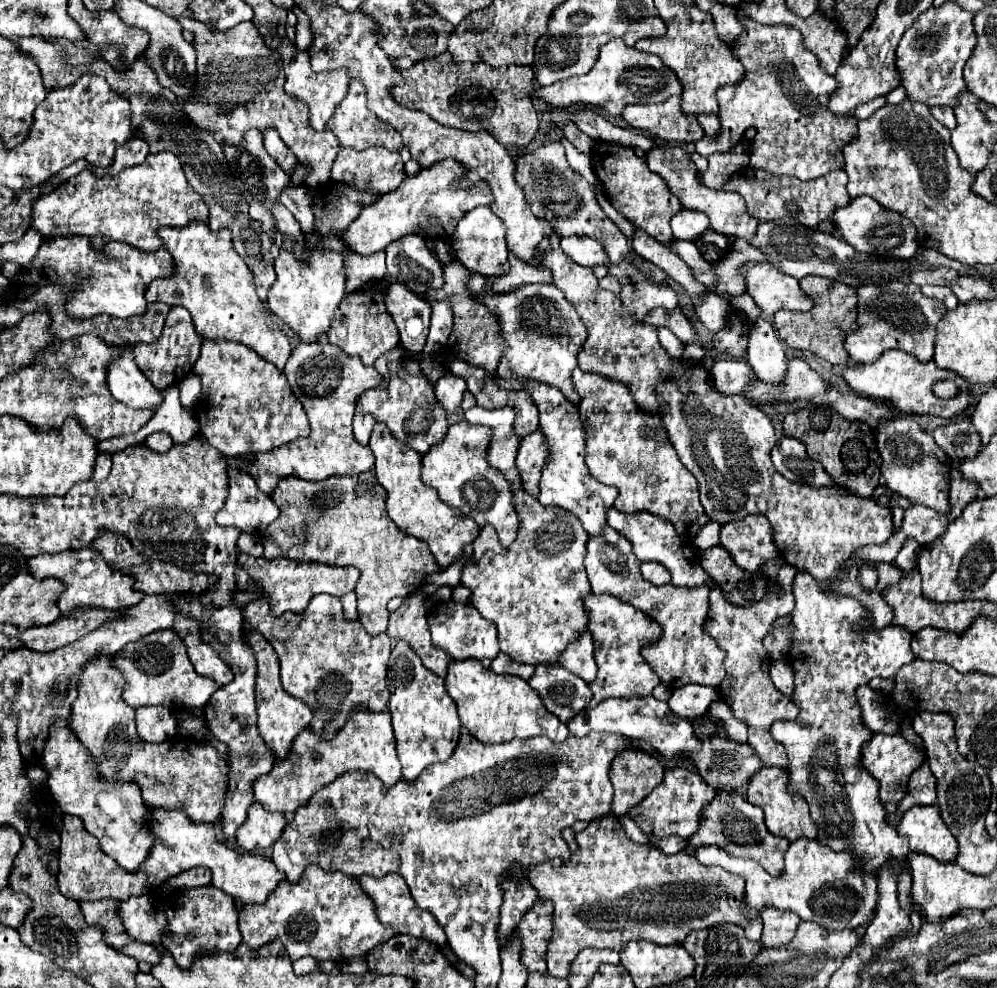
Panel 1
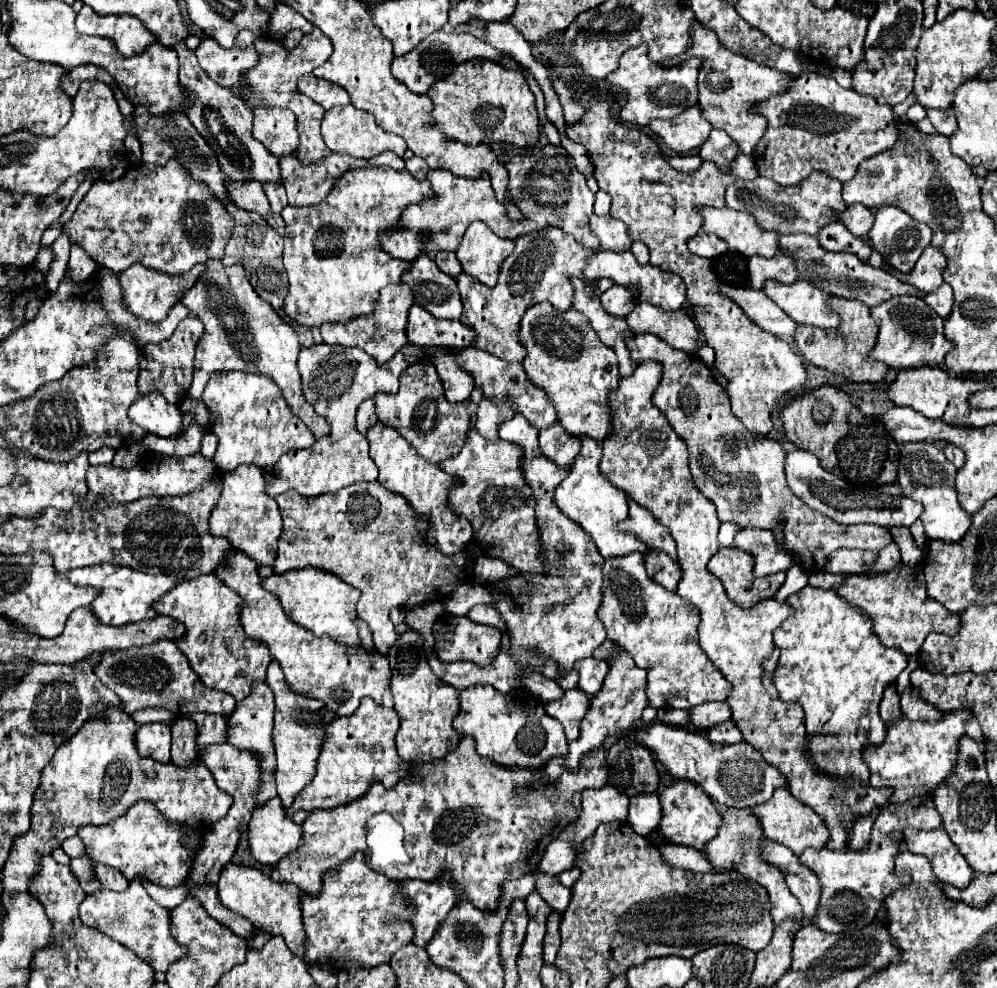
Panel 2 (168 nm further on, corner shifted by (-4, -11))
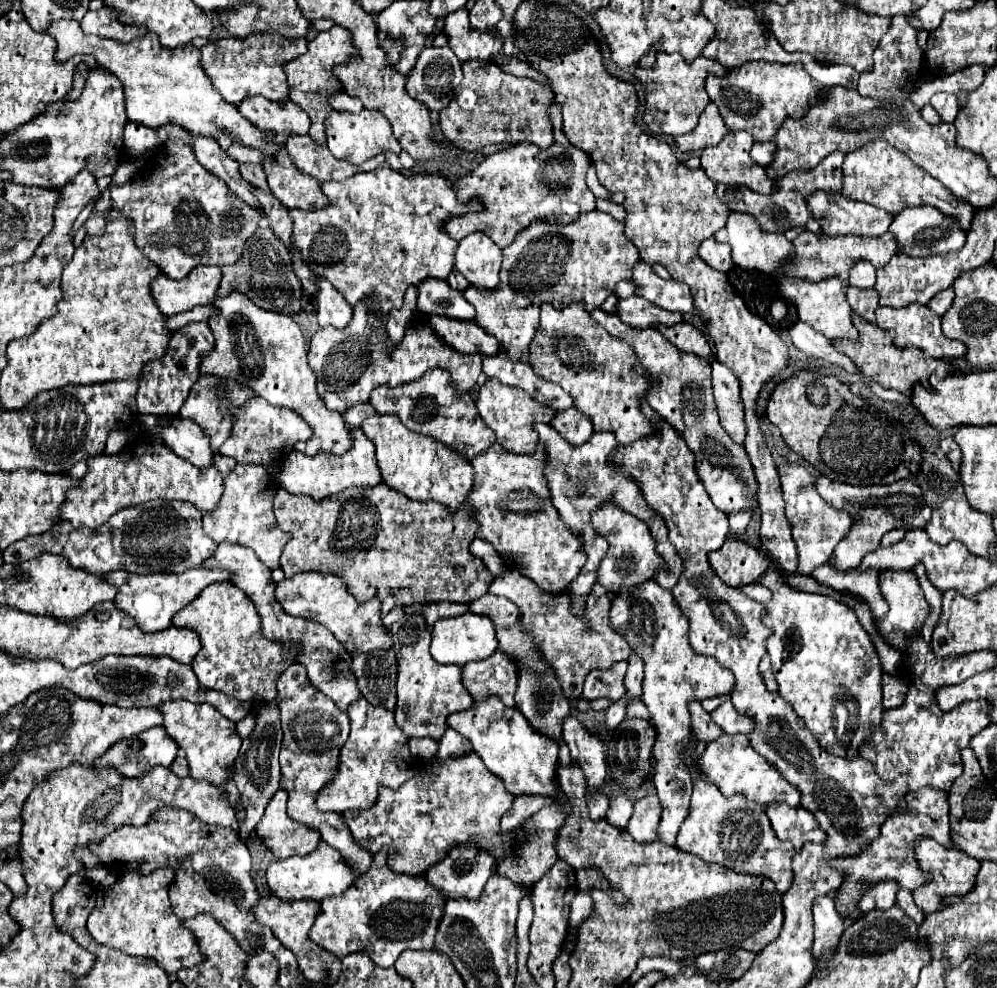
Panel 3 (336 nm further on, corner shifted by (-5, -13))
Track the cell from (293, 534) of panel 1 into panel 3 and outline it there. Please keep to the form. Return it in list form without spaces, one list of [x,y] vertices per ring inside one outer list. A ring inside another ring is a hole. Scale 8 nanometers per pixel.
[[[385,483],[375,487],[351,487],[341,495],[333,495],[323,501],[313,501],[307,495],[293,495],[285,489],[279,489],[273,511],[277,525],[293,535],[281,555],[281,569],[287,577],[303,571],[337,575],[347,581],[349,593],[359,603],[365,603],[371,597],[379,597],[383,613],[389,613],[393,607],[411,603],[451,601],[469,605],[471,601],[485,595],[493,581],[493,575],[485,563],[469,553],[469,545],[475,539],[475,531],[479,529],[471,513],[469,497],[465,497],[457,513],[451,513],[449,507],[437,501],[413,501],[393,491]]]

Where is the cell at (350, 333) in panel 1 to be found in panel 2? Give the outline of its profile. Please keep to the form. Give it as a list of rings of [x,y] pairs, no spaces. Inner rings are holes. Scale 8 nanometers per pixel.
[[[396,283],[396,285],[386,285],[384,289],[380,289],[380,295],[374,303],[374,311],[370,315],[362,315],[360,319],[352,319],[352,323],[348,325],[324,325],[320,327],[322,339],[328,345],[356,345],[360,349],[364,349],[370,357],[374,357],[378,361],[378,365],[384,365],[386,361],[390,361],[406,343],[406,317],[408,317],[408,307],[412,307],[412,291],[404,285],[404,283]]]

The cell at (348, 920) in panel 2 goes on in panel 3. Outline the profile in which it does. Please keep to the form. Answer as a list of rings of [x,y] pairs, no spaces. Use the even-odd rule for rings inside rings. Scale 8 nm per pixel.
[[[381,849],[373,859],[371,869],[365,875],[357,877],[357,881],[345,893],[325,897],[325,901],[321,901],[321,911],[309,933],[311,941],[321,945],[325,951],[337,955],[339,959],[343,959],[349,953],[363,951],[379,967],[391,967],[405,949],[433,949],[437,925],[445,913],[443,909],[445,897],[437,889],[433,889],[433,885],[427,883],[423,875],[411,877],[411,875],[391,871],[387,865],[387,857],[389,857],[387,849]]]

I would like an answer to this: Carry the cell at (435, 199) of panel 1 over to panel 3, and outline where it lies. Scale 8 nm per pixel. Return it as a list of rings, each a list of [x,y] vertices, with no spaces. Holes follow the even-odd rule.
[[[523,141],[509,149],[497,151],[485,157],[485,161],[473,173],[453,181],[453,189],[459,201],[477,199],[485,205],[485,211],[479,215],[453,219],[449,225],[445,225],[445,231],[455,241],[461,241],[469,233],[481,231],[499,247],[507,247],[513,243],[513,237],[533,219],[571,223],[581,213],[595,209],[595,197],[585,185],[585,173],[589,165],[591,155],[573,145],[563,147],[555,143],[549,149],[539,149],[537,145]]]

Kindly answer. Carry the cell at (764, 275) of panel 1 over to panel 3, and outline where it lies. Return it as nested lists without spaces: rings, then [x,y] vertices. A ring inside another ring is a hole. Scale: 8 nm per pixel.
[[[785,277],[781,281],[781,295],[791,301],[795,307],[797,307],[797,315],[799,315],[799,321],[807,323],[809,327],[813,327],[815,331],[823,333],[829,341],[835,341],[835,339],[857,339],[857,329],[853,325],[853,311],[847,303],[847,291],[849,283],[841,277],[829,277],[825,281],[819,281],[819,283],[811,283],[811,281],[803,281],[803,279],[797,279],[797,277]]]

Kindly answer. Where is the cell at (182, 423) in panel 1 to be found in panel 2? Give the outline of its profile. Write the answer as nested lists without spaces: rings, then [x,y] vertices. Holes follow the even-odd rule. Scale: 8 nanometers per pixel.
[[[104,447],[104,451],[92,452],[92,455],[88,455],[88,461],[90,465],[108,465],[112,461],[112,449]]]

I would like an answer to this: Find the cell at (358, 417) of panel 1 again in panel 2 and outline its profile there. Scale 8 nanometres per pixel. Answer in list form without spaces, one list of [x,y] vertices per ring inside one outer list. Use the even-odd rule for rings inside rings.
[[[366,399],[358,407],[358,415],[356,415],[356,429],[358,429],[358,433],[366,435],[366,431],[378,423],[378,419],[374,415],[374,407],[376,407],[374,399]]]

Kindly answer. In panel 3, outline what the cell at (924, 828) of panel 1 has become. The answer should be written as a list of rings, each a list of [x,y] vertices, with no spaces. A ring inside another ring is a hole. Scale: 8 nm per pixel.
[[[919,839],[917,845],[915,845],[915,853],[917,853],[919,867],[933,875],[931,883],[922,885],[917,888],[917,891],[913,891],[914,901],[924,913],[932,913],[939,908],[941,909],[943,907],[942,900],[945,897],[967,895],[973,889],[973,885],[977,881],[977,871],[979,871],[979,861],[977,859],[969,857],[967,853],[963,853],[955,847],[953,849],[943,847],[933,839]]]

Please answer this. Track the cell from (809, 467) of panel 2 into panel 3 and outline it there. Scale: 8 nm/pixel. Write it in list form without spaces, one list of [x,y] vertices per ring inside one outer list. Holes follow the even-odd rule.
[[[819,477],[817,479],[817,491],[821,493],[821,497],[837,509],[845,509],[849,515],[853,515],[853,509],[861,509],[861,525],[853,525],[851,533],[845,541],[841,541],[841,545],[837,545],[835,553],[833,553],[833,567],[837,571],[853,571],[859,567],[861,559],[879,547],[879,541],[883,537],[883,533],[895,529],[895,527],[903,527],[903,529],[923,529],[929,519],[931,519],[931,507],[925,503],[923,499],[923,489],[911,481],[911,479],[903,479],[903,481],[895,481],[891,485],[873,485],[873,487],[853,487],[847,483],[839,483],[839,481],[831,481],[827,477]]]

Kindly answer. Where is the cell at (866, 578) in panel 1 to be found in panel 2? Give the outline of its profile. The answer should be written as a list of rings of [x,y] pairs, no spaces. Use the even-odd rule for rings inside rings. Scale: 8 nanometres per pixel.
[[[900,565],[892,571],[880,573],[876,577],[858,577],[852,575],[848,579],[842,579],[840,575],[832,575],[828,571],[810,575],[808,583],[812,587],[820,589],[834,589],[840,593],[850,605],[862,607],[866,615],[874,621],[874,633],[886,647],[894,647],[904,651],[906,655],[916,655],[926,639],[928,633],[944,633],[944,635],[956,635],[960,631],[960,615],[952,615],[950,611],[944,611],[944,605],[940,605],[936,599],[930,599],[926,593],[926,581],[920,567],[908,567]]]

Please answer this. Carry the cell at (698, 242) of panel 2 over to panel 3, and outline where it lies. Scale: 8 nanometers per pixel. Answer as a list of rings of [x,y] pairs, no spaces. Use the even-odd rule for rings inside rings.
[[[705,239],[699,247],[699,257],[711,265],[713,269],[717,271],[729,271],[733,267],[733,261],[731,261],[731,249],[729,245],[723,245],[715,239]]]

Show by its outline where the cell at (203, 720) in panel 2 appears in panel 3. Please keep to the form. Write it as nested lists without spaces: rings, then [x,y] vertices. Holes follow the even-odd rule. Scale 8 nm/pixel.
[[[185,699],[165,701],[157,705],[157,711],[163,715],[165,731],[175,739],[175,743],[185,751],[191,777],[197,781],[207,781],[215,785],[221,795],[233,805],[237,823],[245,821],[245,807],[239,799],[229,799],[227,783],[233,779],[233,763],[241,747],[241,737],[235,733],[235,723],[225,719],[209,703],[191,703]]]

